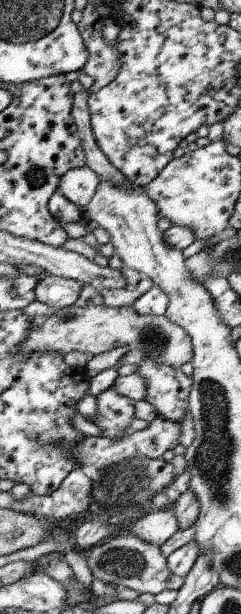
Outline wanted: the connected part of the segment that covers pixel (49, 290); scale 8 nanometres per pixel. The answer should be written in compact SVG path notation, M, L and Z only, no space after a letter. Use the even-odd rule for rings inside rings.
M46 275L35 286L35 300L52 306L56 309L64 309L82 300L86 289L74 279Z

